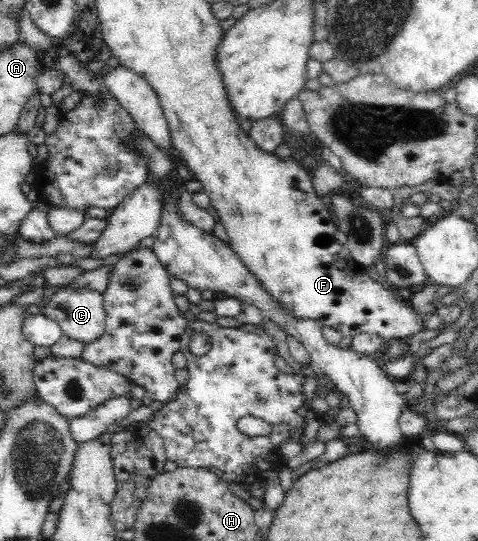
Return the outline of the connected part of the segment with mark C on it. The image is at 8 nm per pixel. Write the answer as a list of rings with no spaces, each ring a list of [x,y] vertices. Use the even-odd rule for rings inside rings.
[[[56,287],[56,291],[52,291],[48,303],[41,312],[60,325],[63,335],[83,341],[86,345],[104,333],[106,310],[103,295],[98,291],[92,291],[90,287]]]

